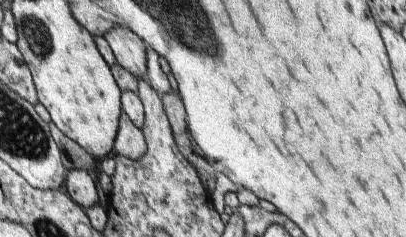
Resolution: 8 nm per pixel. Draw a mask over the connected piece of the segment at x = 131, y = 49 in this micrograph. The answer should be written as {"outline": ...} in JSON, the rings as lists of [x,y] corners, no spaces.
{"outline":[[[114,26],[103,37],[114,54],[115,60],[135,77],[145,78],[148,69],[146,45],[140,35],[128,26]]]}

